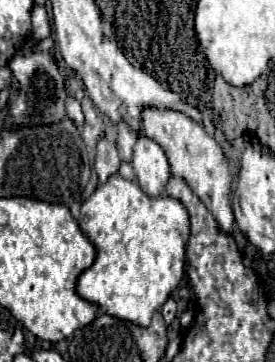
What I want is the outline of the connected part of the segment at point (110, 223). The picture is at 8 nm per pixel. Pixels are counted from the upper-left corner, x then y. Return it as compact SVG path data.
M114 174L108 178L108 182L100 184L94 194L82 204L78 224L96 246L94 264L78 278L78 294L116 318L134 322L138 326L148 326L152 314L168 300L184 276L186 242L190 236L188 210L182 206L182 202L170 198L168 194L152 198L138 186L138 182Z

